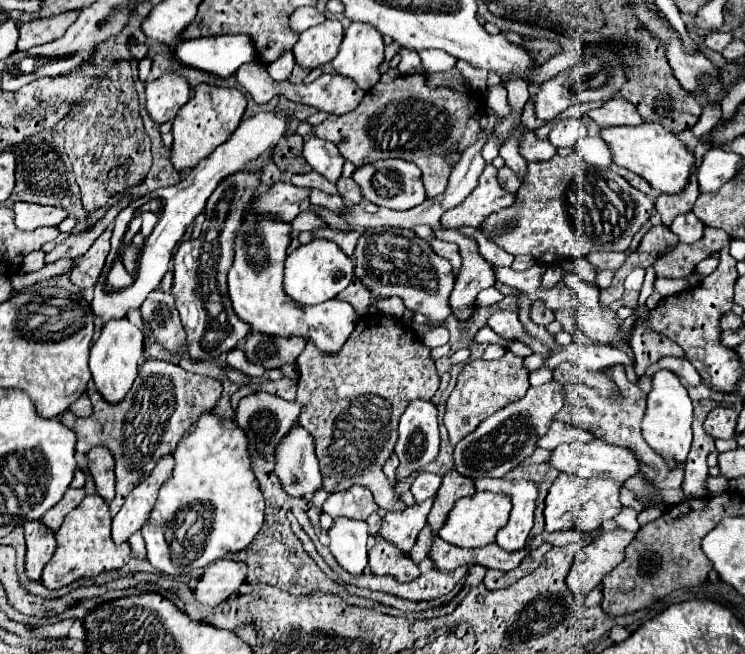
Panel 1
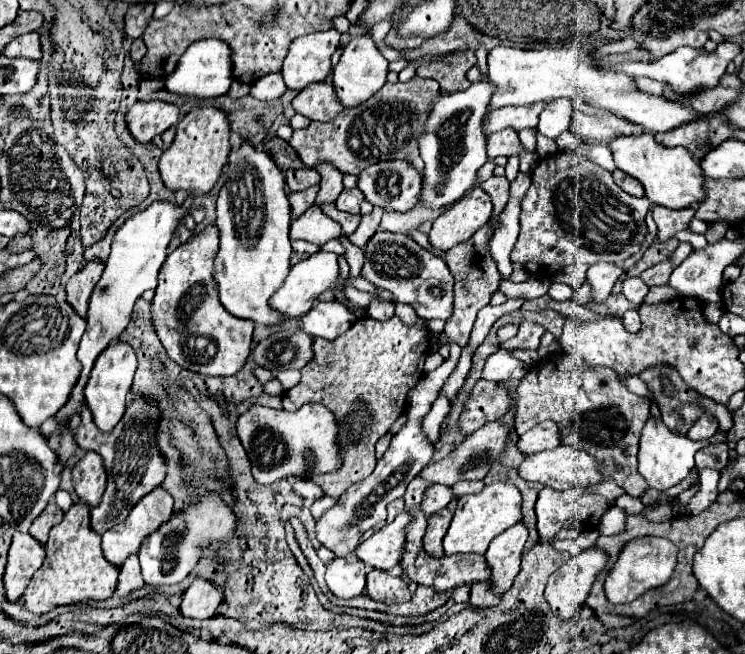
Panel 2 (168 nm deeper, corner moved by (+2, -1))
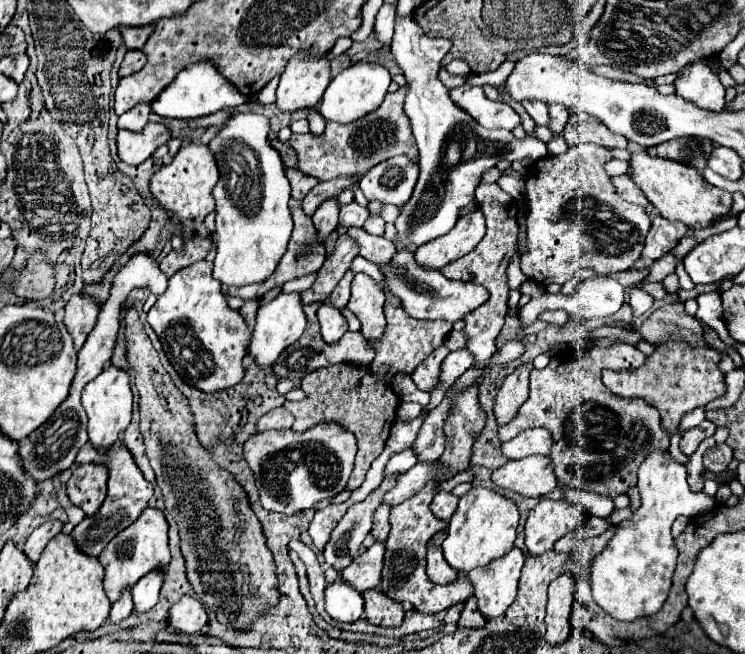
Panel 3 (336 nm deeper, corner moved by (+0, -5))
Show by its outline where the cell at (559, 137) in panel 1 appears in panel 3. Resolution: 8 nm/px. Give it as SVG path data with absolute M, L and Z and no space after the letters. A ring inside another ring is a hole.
M524 100L522 102L524 110L532 116L532 120L540 126L548 126L548 106L544 102L538 102L538 100Z

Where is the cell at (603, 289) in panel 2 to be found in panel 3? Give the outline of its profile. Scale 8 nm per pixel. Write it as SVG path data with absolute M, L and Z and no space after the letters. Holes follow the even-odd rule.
M596 276L596 278L588 278L580 284L580 288L572 294L572 296L564 296L564 294L550 294L544 290L544 286L538 286L534 280L526 280L522 284L522 294L530 294L532 300L520 308L520 328L528 328L530 324L534 323L536 316L542 310L564 310L568 314L580 314L586 320L590 318L608 318L614 312L620 310L620 306L624 304L624 288L618 284L618 280L608 278L608 276Z

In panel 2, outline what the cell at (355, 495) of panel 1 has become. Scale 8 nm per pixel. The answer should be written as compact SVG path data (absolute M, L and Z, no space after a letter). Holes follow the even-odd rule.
M450 342L450 358L444 360L444 364L440 368L436 368L434 372L426 372L426 376L420 378L420 382L412 388L412 392L408 392L408 404L406 404L406 424L392 436L390 448L386 450L384 458L378 462L376 470L370 474L370 478L360 480L356 484L352 484L340 498L338 502L322 514L322 518L316 522L316 536L318 540L330 548L336 556L348 556L356 550L358 540L362 538L362 534L376 526L378 522L386 520L386 504L404 496L406 486L410 484L410 480L414 476L420 474L420 470L424 466L428 466L434 458L434 444L428 440L428 436L424 434L424 418L430 412L434 400L438 398L438 392L442 388L442 384L448 380L448 376L452 374L452 370L456 368L460 358L460 346Z

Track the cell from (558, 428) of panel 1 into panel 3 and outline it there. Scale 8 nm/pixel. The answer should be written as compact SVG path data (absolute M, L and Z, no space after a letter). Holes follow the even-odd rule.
M530 428L520 432L516 438L502 442L502 454L508 460L520 460L526 456L546 456L550 452L550 434L544 428Z

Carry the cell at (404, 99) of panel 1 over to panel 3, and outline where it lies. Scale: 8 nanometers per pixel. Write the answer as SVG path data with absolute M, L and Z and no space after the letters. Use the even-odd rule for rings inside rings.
M398 88L394 94L386 94L382 106L366 116L366 120L356 120L354 124L328 122L324 136L316 138L310 134L292 134L290 146L298 154L298 170L318 180L334 180L338 176L364 174L378 162L398 154L406 154L410 160L418 160L418 150L410 132L410 120L406 120L406 114L402 112L404 96L406 88Z

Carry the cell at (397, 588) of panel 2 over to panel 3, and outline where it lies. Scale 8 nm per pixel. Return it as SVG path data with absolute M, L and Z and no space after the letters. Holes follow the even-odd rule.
M370 590L362 596L364 596L364 618L370 624L384 628L394 628L402 624L404 620L402 604L394 604L394 600L386 600L378 590Z

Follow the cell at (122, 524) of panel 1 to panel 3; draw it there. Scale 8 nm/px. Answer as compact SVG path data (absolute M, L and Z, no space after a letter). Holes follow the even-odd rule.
M146 508L136 522L132 522L128 528L118 532L108 546L100 554L100 564L104 566L104 590L110 602L120 600L122 592L126 588L132 588L142 576L146 576L152 570L166 570L170 564L170 548L168 548L168 522L160 510Z

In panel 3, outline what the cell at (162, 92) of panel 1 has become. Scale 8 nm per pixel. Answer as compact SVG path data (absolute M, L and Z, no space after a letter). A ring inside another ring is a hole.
M148 124L142 132L120 130L116 138L118 158L126 164L142 164L146 158L154 154L154 150L170 140L170 132L164 124Z

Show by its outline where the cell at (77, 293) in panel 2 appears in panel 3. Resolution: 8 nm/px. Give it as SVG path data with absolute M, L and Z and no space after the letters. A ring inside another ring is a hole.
M72 296L66 304L66 316L64 324L74 340L74 348L80 350L90 334L90 330L96 326L98 318L98 304L88 296Z

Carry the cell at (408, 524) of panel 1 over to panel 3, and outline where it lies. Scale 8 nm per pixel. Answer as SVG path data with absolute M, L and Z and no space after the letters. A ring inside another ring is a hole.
M374 542L362 556L354 558L354 562L342 572L342 580L352 588L356 588L360 594L378 588L382 572L382 556L384 556L384 542Z

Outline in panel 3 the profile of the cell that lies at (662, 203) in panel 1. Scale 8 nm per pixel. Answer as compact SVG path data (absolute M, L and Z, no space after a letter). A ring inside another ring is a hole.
M654 216L652 218L652 228L650 228L650 232L646 236L646 242L644 242L642 258L650 258L652 262L658 260L658 258L662 258L688 232L690 232L690 228L686 228L684 224L664 220L662 216Z

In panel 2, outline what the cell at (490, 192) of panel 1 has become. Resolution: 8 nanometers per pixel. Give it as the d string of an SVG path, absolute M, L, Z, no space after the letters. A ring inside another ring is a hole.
M474 188L464 200L456 202L450 210L438 216L428 234L430 244L440 250L450 250L452 246L466 242L476 230L480 230L492 216L492 202L488 192Z

